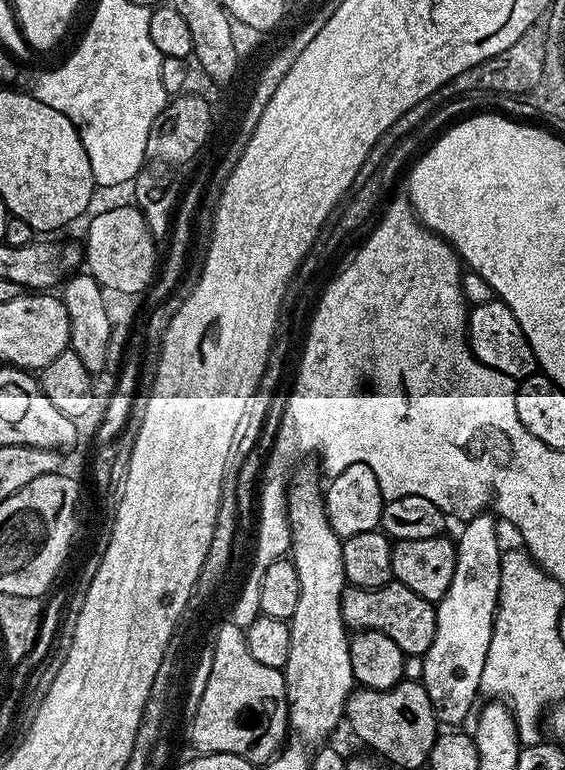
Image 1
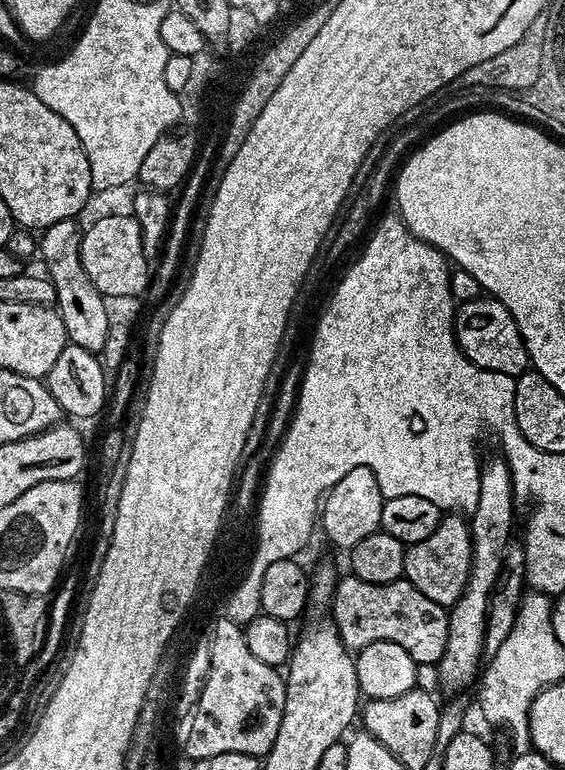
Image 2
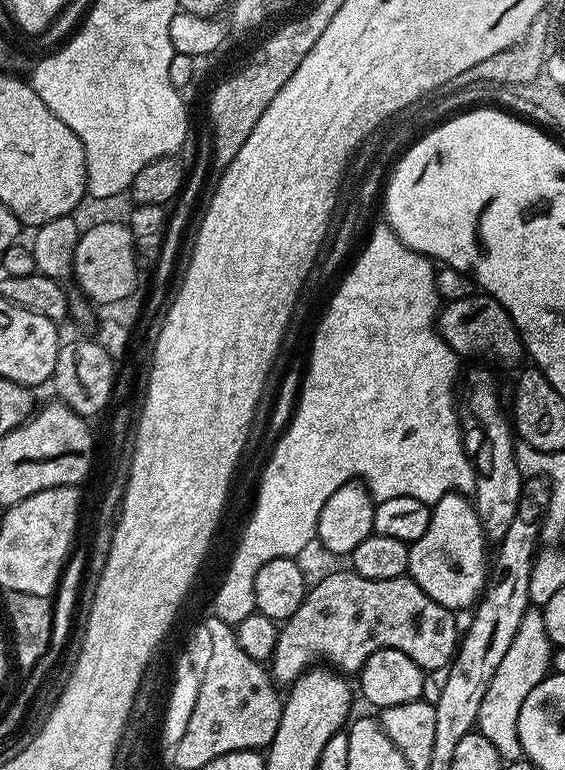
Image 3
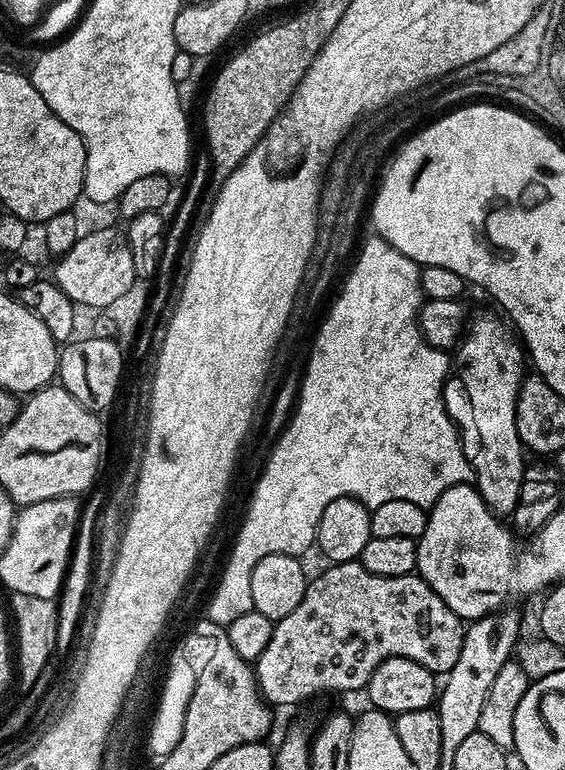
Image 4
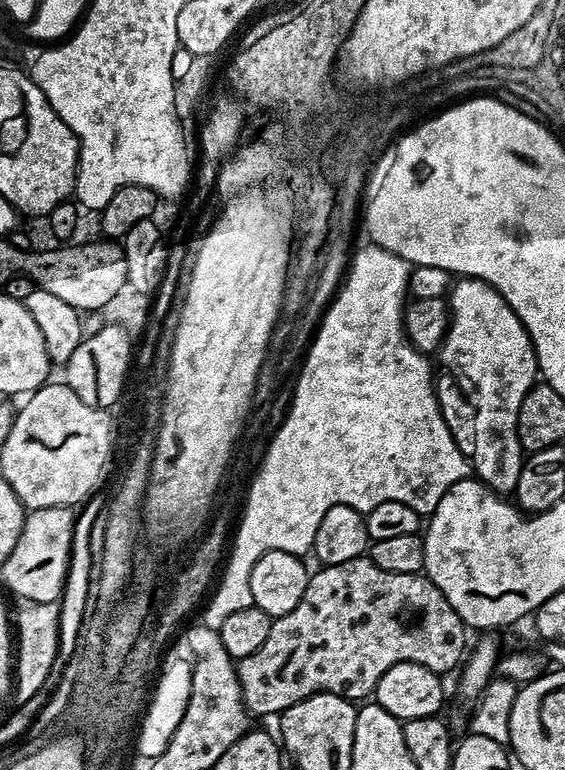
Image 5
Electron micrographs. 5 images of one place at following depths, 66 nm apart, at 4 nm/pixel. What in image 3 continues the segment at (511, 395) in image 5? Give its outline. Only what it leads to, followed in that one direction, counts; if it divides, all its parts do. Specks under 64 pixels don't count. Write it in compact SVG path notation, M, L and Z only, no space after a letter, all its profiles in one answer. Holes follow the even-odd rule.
M472 372L468 376L468 384L472 387L472 412L480 423L480 436L484 439L480 444L480 453L474 456L474 503L484 535L489 541L499 542L506 538L506 530L514 518L514 513L518 511L518 498L522 494L525 477L520 476L520 464L516 461L517 441L514 439L514 428L506 415L505 405L504 408L500 405L495 378L488 372Z

